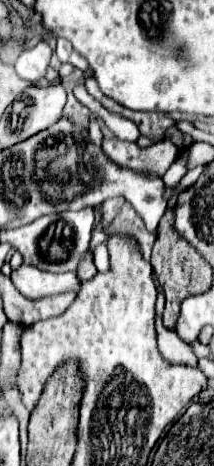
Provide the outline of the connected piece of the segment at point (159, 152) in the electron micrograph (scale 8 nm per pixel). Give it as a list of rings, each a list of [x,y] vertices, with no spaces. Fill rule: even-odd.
[[[103,138],[101,142],[105,154],[119,166],[147,172],[147,174],[159,174],[163,176],[165,170],[171,166],[171,162],[177,158],[179,148],[171,144],[169,140],[157,142],[149,148],[139,148],[133,142],[123,142],[119,138]]]

